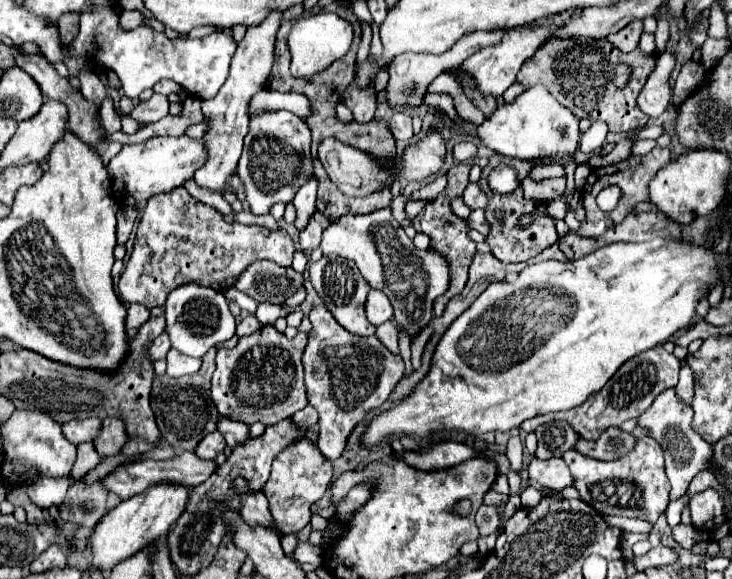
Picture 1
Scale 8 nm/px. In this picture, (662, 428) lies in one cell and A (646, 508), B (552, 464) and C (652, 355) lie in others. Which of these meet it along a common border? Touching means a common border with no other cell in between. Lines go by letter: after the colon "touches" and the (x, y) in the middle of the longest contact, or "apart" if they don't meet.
A: touches (663, 464)
B: apart
C: touches (654, 400)

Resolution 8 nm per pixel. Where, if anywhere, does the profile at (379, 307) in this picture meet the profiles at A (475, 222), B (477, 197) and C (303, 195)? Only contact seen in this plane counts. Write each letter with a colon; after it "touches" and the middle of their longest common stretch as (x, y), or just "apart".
A: apart
B: apart
C: apart

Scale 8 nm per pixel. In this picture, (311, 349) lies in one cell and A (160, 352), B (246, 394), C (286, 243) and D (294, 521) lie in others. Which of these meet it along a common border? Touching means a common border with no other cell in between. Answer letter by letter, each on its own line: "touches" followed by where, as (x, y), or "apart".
A: apart
B: touches (303, 369)
C: apart
D: touches (322, 453)

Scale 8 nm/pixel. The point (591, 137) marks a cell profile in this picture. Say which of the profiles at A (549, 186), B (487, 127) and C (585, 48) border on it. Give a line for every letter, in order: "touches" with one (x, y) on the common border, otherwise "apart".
A: apart
B: touches (578, 141)
C: touches (603, 121)

